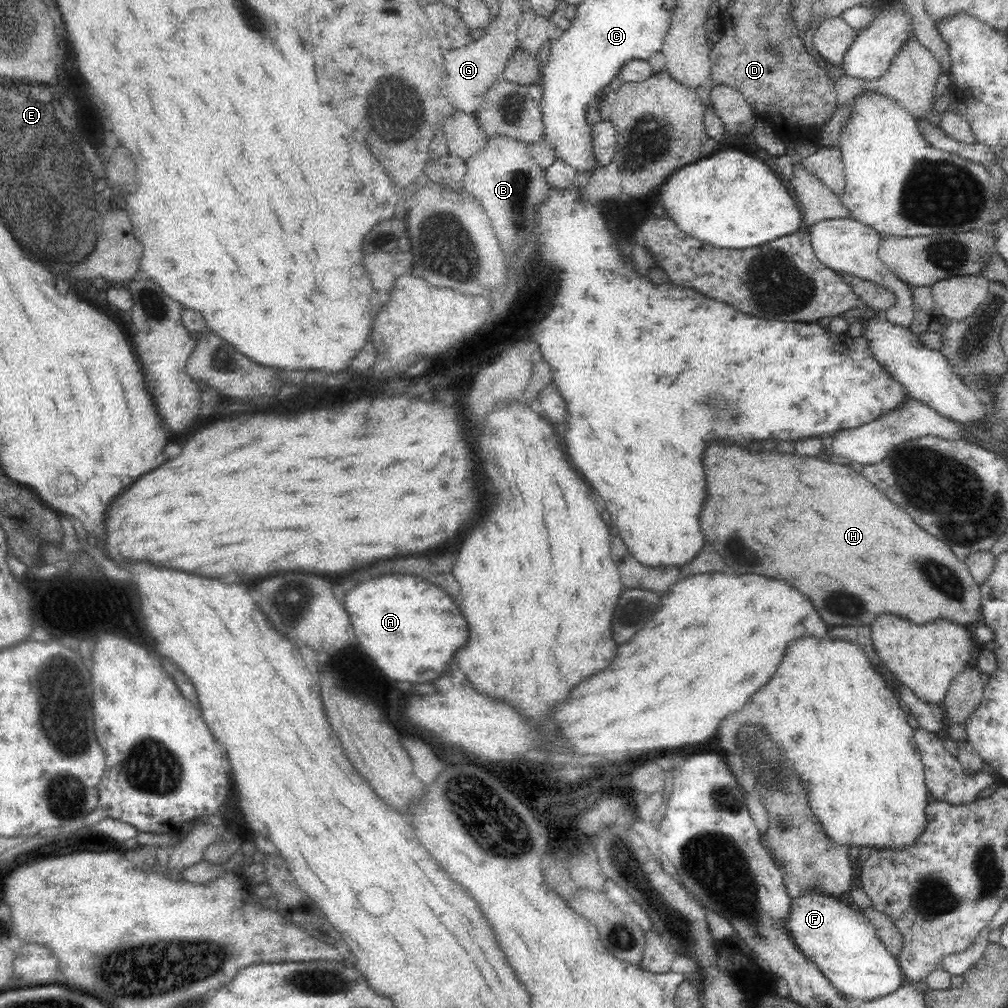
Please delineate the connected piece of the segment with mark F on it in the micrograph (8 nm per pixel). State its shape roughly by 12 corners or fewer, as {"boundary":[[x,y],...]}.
{"boundary":[[793,899],[789,930],[844,997],[906,981],[862,912]]}

